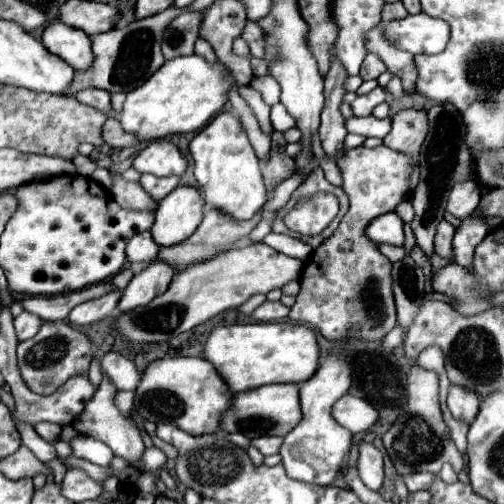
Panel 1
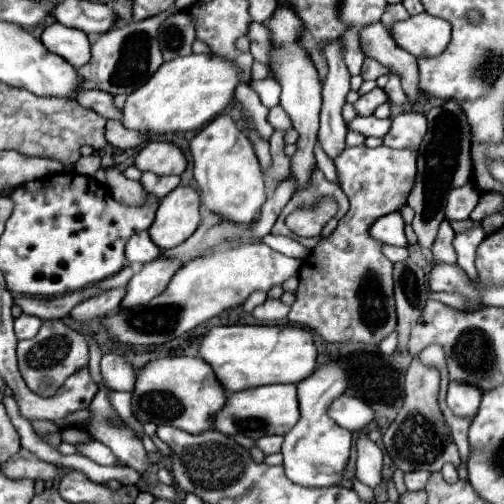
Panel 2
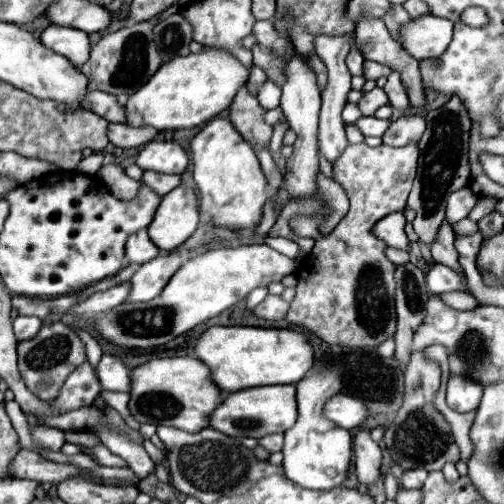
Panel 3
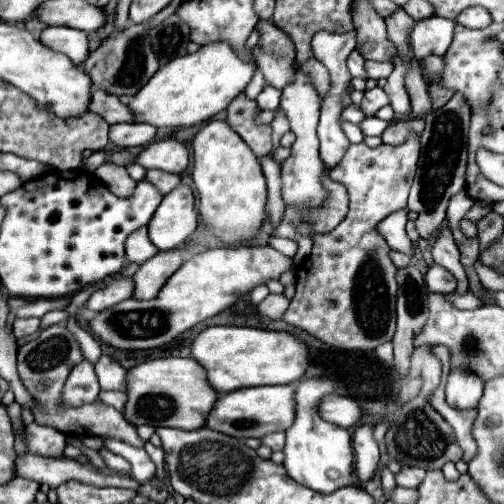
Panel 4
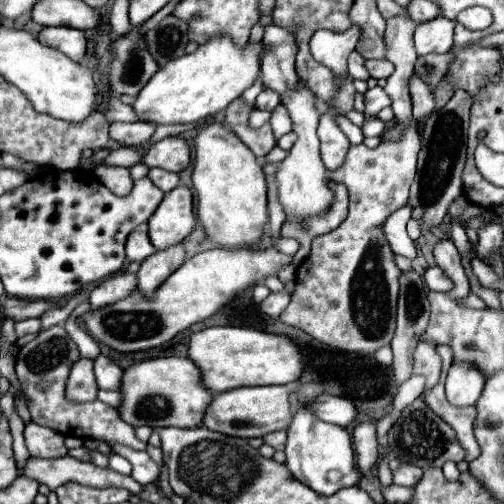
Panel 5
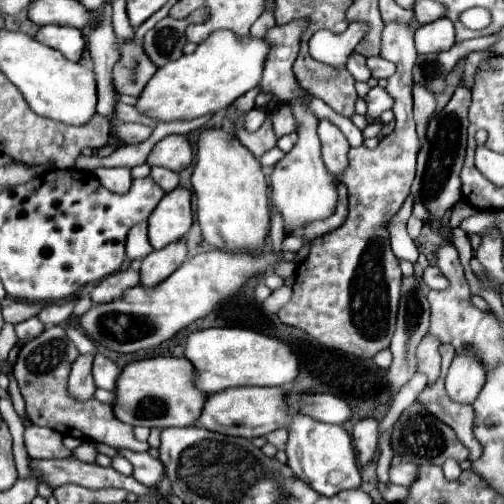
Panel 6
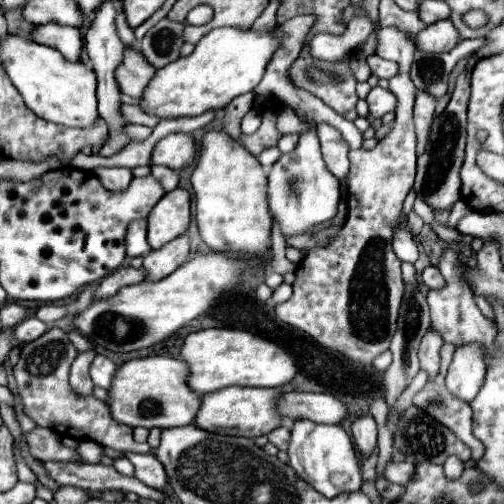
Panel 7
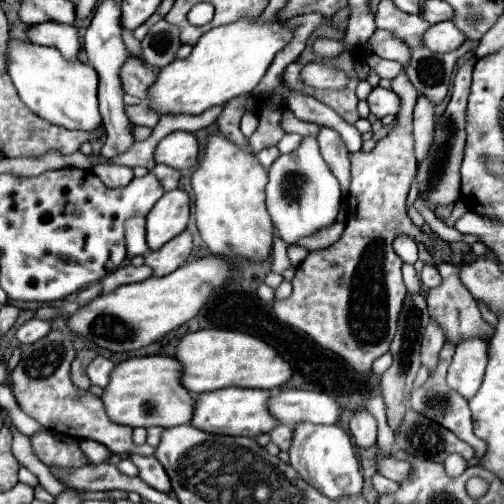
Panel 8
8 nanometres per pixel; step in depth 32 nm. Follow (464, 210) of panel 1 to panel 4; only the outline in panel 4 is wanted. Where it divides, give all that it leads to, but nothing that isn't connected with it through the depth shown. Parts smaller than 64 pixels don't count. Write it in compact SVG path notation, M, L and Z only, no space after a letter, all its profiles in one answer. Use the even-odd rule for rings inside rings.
M462 190L450 204L448 204L448 226L453 234L455 242L457 245L462 244L466 236L462 233L460 229L460 221L464 218L464 214L470 210L470 206L474 204L474 200L470 196L466 196L468 192Z

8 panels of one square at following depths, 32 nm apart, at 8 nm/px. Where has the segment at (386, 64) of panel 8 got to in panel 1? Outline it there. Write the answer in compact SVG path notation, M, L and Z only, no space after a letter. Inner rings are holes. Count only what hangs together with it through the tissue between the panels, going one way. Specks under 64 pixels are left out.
M368 54L368 56L364 58L362 70L360 70L360 76L362 76L364 80L376 80L376 78L378 78L380 74L384 74L384 72L386 72L386 68L384 68L384 64L380 62L378 56Z

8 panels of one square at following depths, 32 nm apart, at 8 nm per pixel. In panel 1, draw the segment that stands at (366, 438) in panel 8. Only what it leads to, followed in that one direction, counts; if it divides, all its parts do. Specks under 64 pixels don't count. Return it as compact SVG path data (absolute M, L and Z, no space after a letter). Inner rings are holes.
M360 440L358 444L358 476L360 480L370 488L370 490L378 490L382 486L384 480L384 472L382 472L382 452L366 440Z

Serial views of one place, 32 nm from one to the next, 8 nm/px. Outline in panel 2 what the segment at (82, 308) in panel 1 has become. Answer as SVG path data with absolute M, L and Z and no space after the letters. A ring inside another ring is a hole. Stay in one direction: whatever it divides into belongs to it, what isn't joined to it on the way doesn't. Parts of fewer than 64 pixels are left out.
M112 288L112 290L100 292L100 294L92 296L92 300L80 302L72 310L72 318L90 320L90 318L100 318L104 314L110 314L114 308L118 308L122 304L124 292L126 292L126 288Z

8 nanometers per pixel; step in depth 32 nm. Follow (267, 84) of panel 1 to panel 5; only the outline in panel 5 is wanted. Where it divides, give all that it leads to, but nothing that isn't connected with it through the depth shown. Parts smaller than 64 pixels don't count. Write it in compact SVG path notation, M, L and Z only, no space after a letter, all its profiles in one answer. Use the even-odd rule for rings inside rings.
M264 90L256 98L256 108L260 108L260 110L270 110L272 112L278 104L280 104L280 96L274 90Z

